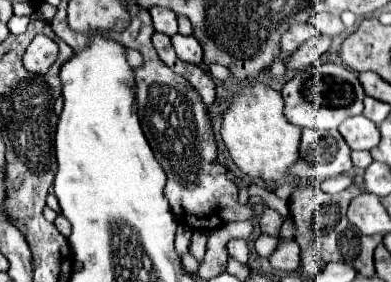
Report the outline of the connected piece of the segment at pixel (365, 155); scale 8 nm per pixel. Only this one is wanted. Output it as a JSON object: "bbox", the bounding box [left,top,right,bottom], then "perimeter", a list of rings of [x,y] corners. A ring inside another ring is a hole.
{"bbox":[351,151,373,169],"perimeter":[[[351,151],[351,159],[353,159],[353,165],[361,167],[361,169],[365,169],[367,165],[371,165],[371,161],[373,161],[369,151]]]}

